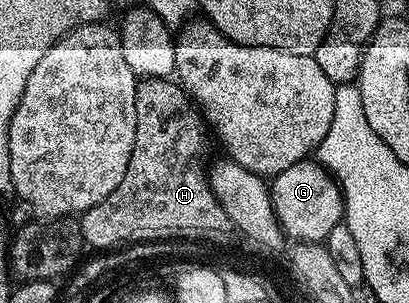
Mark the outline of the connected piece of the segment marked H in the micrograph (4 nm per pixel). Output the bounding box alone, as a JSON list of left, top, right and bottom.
[80,77,226,251]

